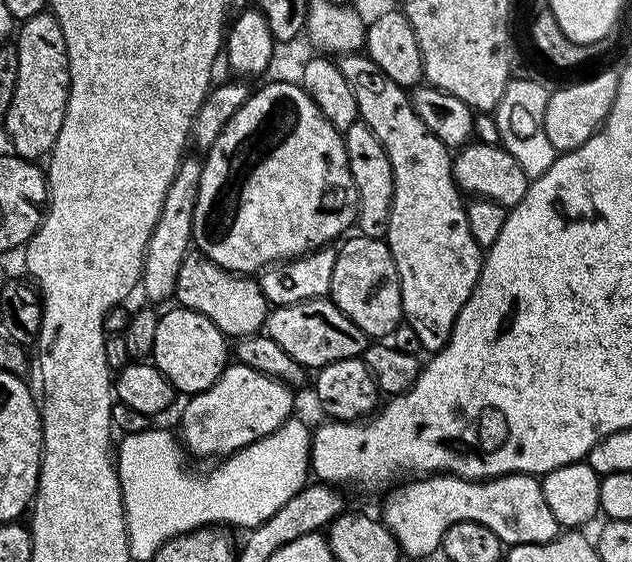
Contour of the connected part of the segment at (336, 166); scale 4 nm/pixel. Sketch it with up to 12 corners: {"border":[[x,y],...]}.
{"border":[[297,81],[205,155],[192,242],[233,274],[357,220],[342,134]]}

